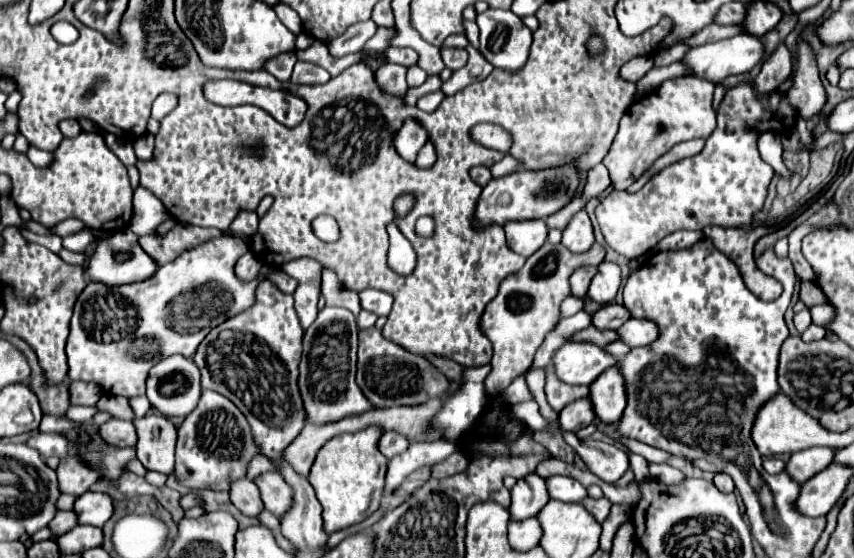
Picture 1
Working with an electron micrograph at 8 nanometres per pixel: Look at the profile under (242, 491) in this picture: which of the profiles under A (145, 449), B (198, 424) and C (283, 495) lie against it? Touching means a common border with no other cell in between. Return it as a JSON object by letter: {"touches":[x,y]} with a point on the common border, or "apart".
{"A":"apart","B":{"touches":[233,482]},"C":{"touches":[259,494]}}

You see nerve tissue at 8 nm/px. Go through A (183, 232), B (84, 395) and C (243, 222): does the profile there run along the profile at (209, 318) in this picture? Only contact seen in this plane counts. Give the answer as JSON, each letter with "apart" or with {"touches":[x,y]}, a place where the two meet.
{"A":{"touches":[191,248]},"B":{"touches":[86,383]},"C":{"touches":[235,236]}}

